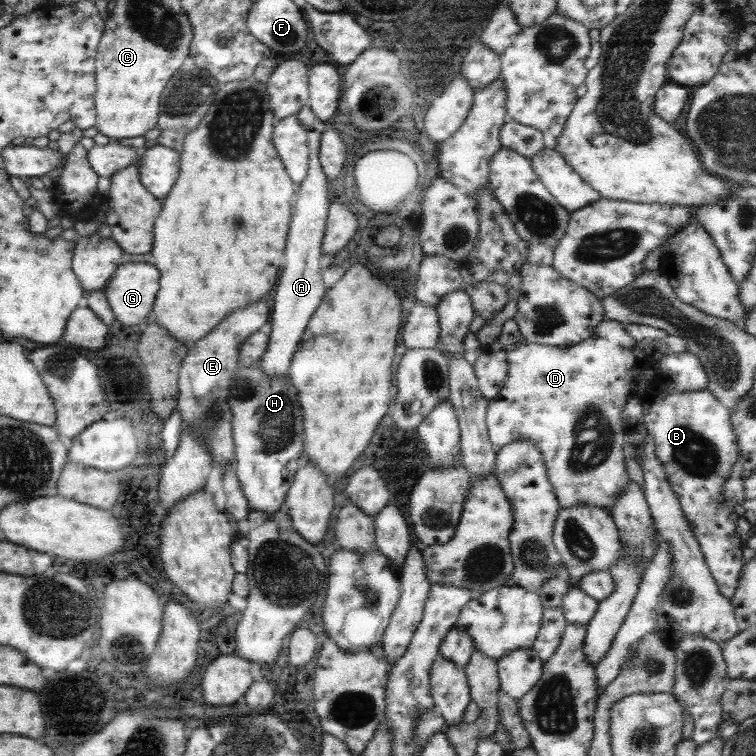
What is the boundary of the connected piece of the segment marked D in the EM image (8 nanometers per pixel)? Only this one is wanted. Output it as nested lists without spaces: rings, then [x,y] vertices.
[[[604,320],[596,326],[592,336],[582,340],[579,344],[575,343],[573,346],[568,347],[554,347],[535,344],[532,342],[525,342],[522,345],[517,345],[512,349],[508,349],[505,354],[505,359],[508,361],[508,376],[506,376],[506,384],[502,386],[500,392],[493,398],[488,399],[488,406],[486,410],[486,426],[489,439],[491,443],[499,448],[514,442],[516,440],[528,439],[534,441],[538,445],[538,449],[542,451],[544,455],[544,464],[546,465],[546,475],[550,479],[550,483],[554,486],[556,497],[558,497],[558,503],[561,507],[570,508],[578,503],[590,503],[600,508],[606,508],[612,512],[614,507],[614,501],[619,496],[621,489],[630,481],[630,476],[626,470],[626,462],[623,454],[624,443],[626,439],[627,431],[622,427],[622,419],[620,416],[624,406],[628,399],[633,396],[633,390],[636,387],[636,380],[638,378],[638,372],[642,369],[642,366],[646,364],[646,354],[639,348],[636,340],[632,338],[632,335],[626,331],[624,324],[617,320]]]

